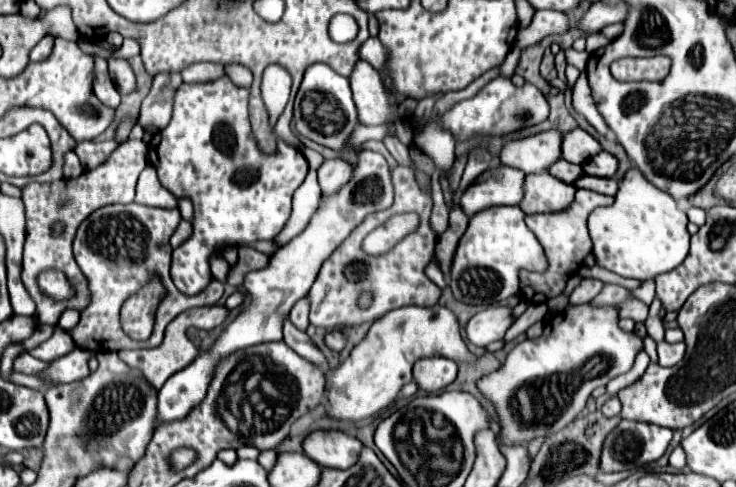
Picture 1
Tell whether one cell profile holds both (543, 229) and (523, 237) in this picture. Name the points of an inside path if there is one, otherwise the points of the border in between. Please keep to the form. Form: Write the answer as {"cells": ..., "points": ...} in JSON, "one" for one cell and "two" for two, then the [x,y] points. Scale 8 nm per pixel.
{"cells":"two","points":[[519,295],[520,271],[543,273],[547,271],[547,266],[549,266],[545,249],[540,245],[536,235],[528,229],[524,221],[525,214]]}

